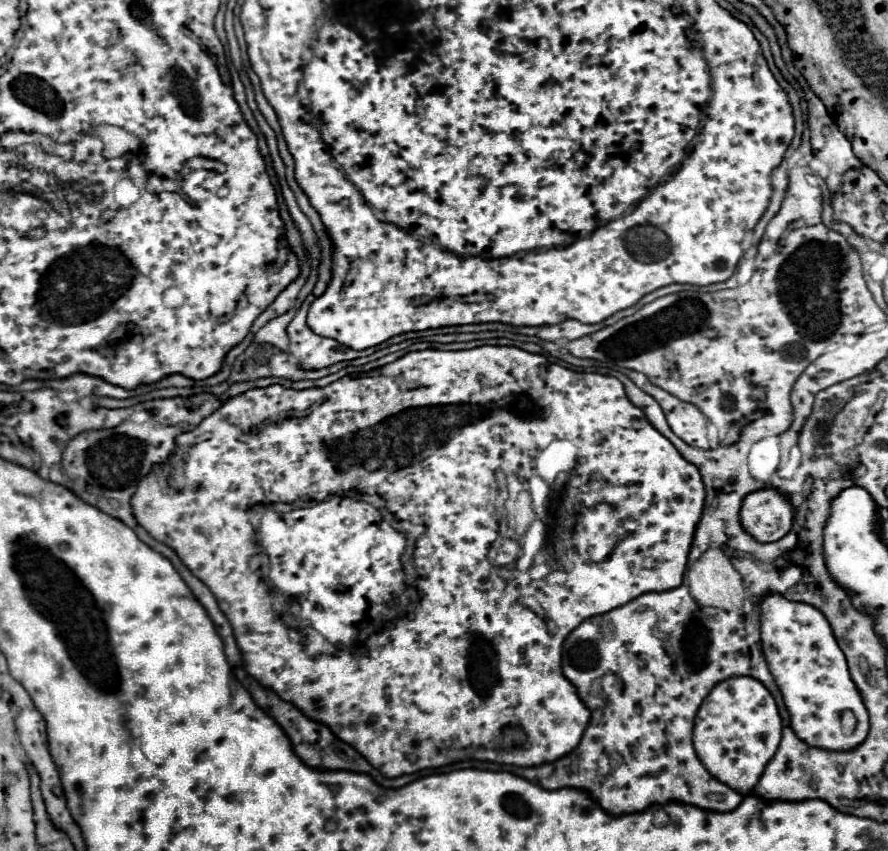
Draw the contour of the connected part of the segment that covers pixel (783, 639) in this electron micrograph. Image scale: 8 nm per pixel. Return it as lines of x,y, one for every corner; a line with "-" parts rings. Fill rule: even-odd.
780,594
766,596
760,602
760,610
766,660
774,672
776,684
782,688
796,736
808,746
824,750
850,750
858,746
868,734
868,712
850,680
844,654
828,620
814,606
788,602
-
846,712
856,718
856,726
852,730
844,730

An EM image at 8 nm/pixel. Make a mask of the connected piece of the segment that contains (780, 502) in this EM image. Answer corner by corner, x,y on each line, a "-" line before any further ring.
764,488
744,498
740,518
758,542
774,542
792,528
792,506
778,490

